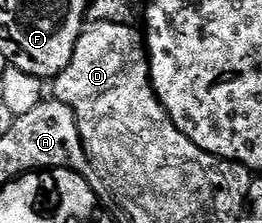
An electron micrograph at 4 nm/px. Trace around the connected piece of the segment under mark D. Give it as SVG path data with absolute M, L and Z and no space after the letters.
M92 22L75 43L71 63L51 81L52 96L75 111L89 162L106 181L117 179L117 163L143 161L145 157L206 157L209 154L195 147L161 106L151 83L149 55L142 34L135 30L133 25Z

